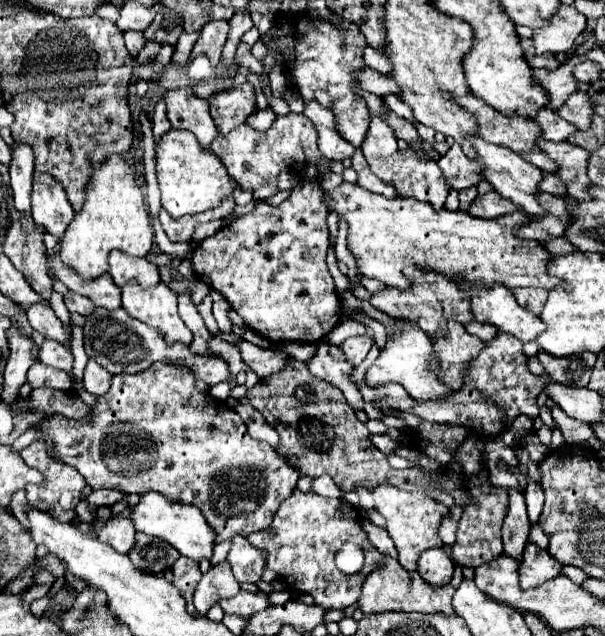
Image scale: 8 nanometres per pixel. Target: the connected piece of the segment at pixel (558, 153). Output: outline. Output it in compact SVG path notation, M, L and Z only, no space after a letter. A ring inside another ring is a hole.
M537 141L539 149L545 151L557 165L559 171L557 175L563 179L563 183L569 189L569 195L575 197L577 201L587 201L589 199L589 177L587 177L587 163L589 163L589 151L563 141L563 143L555 143L555 141Z

